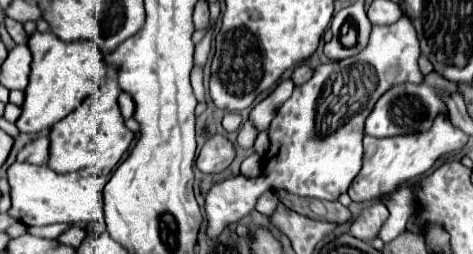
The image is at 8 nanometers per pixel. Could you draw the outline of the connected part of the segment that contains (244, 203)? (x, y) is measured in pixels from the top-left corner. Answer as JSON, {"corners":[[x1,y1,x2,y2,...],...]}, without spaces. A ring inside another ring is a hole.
{"corners":[[402,16,390,26,374,26,368,48,358,56,318,66,314,76,306,84,296,86,288,102,276,112,268,130,272,140,268,152,272,152,272,158,264,160,262,176,228,178,214,184,206,194,204,214,208,220,208,238,218,238,226,226,250,214,258,196,270,188,288,190,296,196,338,200,360,172,364,120,368,118,372,104,376,104,392,84,420,84,424,76,418,70,418,58,420,46,416,30,412,22]]}

